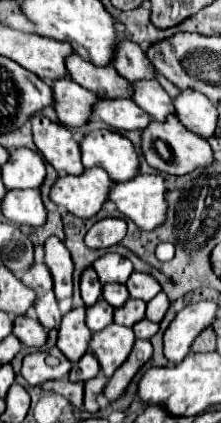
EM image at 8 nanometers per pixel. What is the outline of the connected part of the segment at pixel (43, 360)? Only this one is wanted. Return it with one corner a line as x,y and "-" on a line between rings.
52,347
50,351
36,351
24,357
22,363
22,377
30,385
42,385
46,381
62,379
70,373
72,363
62,355
58,347

